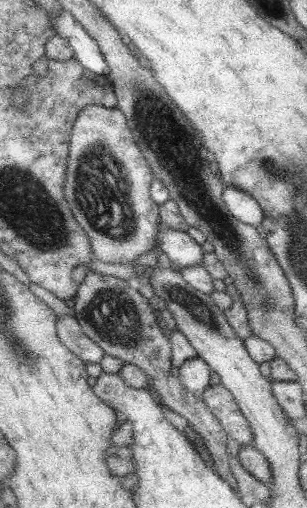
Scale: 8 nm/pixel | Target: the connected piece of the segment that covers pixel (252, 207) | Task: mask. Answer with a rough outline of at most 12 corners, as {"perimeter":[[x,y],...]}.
{"perimeter":[[225,185],[233,218],[259,229],[263,211],[245,190]]}

